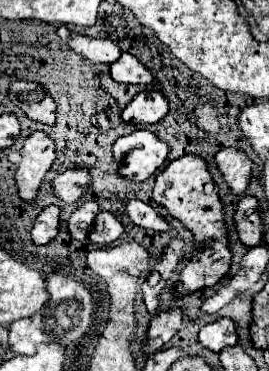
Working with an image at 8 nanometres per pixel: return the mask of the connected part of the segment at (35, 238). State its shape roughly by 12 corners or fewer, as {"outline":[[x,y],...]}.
{"outline":[[56,206],[38,214],[30,230],[36,246],[56,238],[58,214]]}

